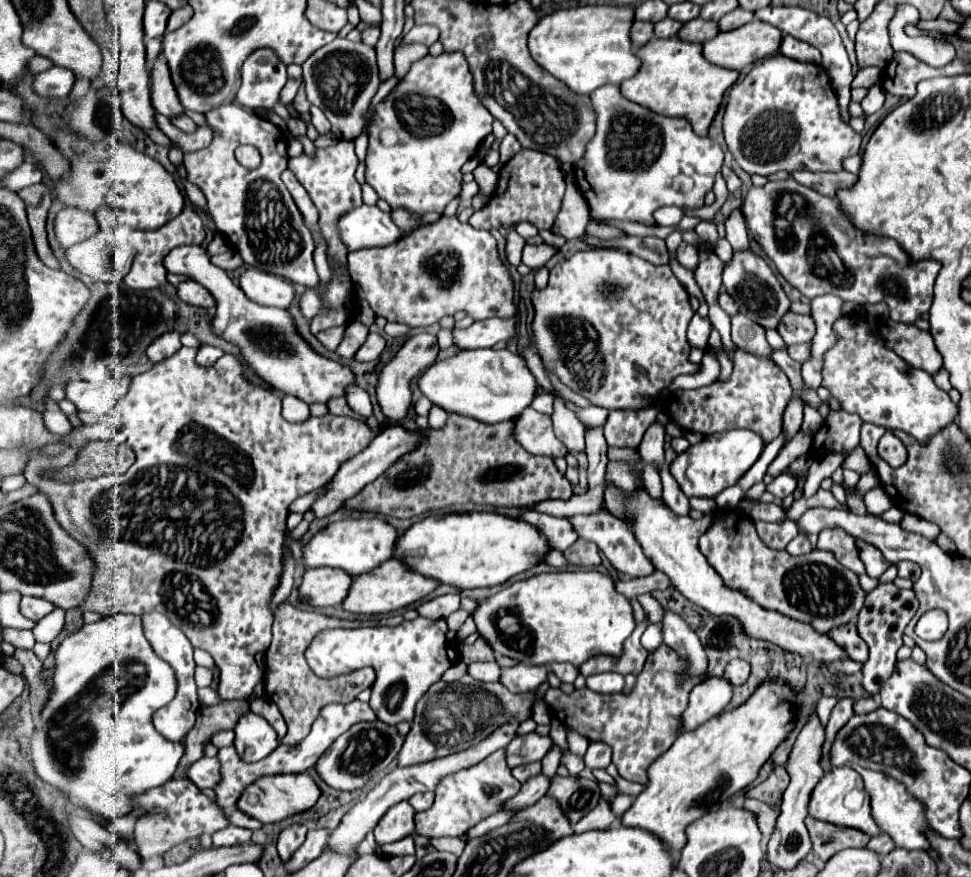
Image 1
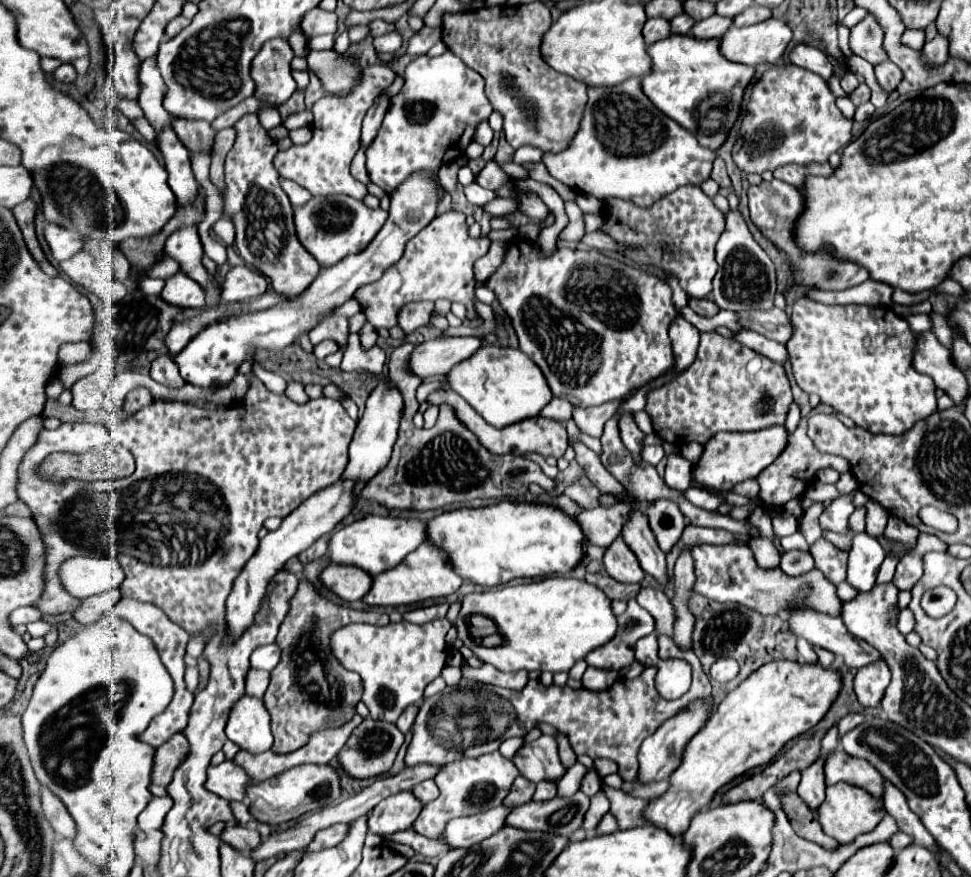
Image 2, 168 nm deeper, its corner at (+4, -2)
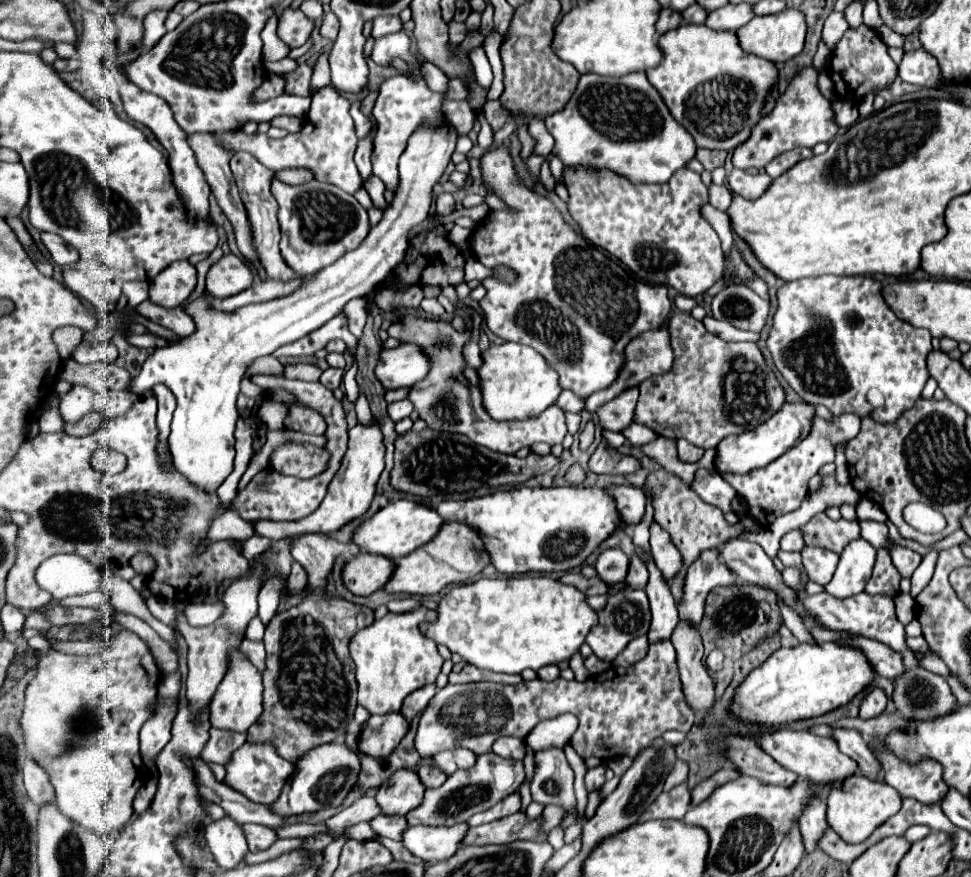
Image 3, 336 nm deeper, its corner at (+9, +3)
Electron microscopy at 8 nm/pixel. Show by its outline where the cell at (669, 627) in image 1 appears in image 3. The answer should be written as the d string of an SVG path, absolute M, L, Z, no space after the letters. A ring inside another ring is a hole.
M632 556L632 560L630 560L630 570L628 570L626 582L632 590L644 590L648 584L648 570L644 568L644 564L640 560L636 560L636 556Z

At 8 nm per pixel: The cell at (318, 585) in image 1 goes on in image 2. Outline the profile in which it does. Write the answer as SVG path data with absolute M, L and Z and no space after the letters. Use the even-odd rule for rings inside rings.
M329 565L321 573L321 581L327 589L337 593L345 601L359 601L365 597L365 591L371 589L373 575L357 569L355 565Z

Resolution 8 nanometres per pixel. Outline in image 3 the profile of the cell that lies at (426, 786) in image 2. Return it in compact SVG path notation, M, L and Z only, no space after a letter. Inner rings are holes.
M424 758L420 760L418 764L418 776L420 776L420 782L426 786L426 788L438 788L440 784L444 784L446 780L446 774L442 774L440 770L432 768L432 764L428 764L430 758Z

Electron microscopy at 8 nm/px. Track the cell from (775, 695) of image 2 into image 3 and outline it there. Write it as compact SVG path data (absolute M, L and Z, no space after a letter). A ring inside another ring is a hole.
M836 642L798 644L794 648L782 646L736 688L730 714L734 720L762 726L808 720L846 704L870 682L872 668L854 648L838 646Z

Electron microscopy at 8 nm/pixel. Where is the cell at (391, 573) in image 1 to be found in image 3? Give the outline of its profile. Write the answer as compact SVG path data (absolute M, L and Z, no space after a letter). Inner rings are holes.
M450 522L450 524L444 524L430 542L426 542L424 546L416 548L408 556L394 562L394 572L386 582L384 590L392 594L398 594L398 592L420 594L420 596L438 594L442 588L450 584L460 584L474 578L478 572L482 572L484 566L488 566L488 562L490 562L488 554L476 530L458 522Z

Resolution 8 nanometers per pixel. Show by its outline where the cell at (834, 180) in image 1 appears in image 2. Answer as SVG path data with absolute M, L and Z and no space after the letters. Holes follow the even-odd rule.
M829 163L827 165L783 165L783 167L777 167L773 171L773 175L795 187L803 187L803 181L807 175L829 177L829 175L833 175L833 167Z

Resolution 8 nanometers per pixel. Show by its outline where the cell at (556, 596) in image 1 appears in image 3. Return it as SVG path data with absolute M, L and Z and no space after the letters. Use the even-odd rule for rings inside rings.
M518 576L518 578L480 578L478 582L454 586L438 606L438 620L434 624L422 624L422 632L436 644L446 644L450 652L460 654L468 664L480 666L492 672L520 674L526 668L540 670L560 660L570 660L588 632L598 624L598 614L586 602L576 586L564 584L548 576Z

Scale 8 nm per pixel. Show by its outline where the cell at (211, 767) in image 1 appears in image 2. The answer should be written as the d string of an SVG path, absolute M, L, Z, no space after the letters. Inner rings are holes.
M223 761L221 765L209 767L209 779L205 787L229 801L245 801L249 777L245 769L239 769L239 765L233 765L233 761Z

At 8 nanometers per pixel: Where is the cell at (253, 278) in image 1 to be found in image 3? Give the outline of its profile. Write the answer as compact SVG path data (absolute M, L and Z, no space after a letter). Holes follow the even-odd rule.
M224 254L206 274L206 290L214 298L228 298L252 286L252 268L236 254Z

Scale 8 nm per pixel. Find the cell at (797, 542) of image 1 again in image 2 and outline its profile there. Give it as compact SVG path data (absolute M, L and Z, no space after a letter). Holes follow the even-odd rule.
M787 551L781 557L781 569L787 571L787 575L801 575L801 573L809 573L809 569L813 569L813 557L811 553L801 553L801 551Z

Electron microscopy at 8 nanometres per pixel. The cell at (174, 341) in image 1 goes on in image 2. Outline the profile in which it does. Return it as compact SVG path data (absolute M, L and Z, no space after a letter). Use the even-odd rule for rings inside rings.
M163 355L163 357L157 357L153 363L151 363L151 379L161 383L161 385L167 385L167 387L183 387L185 381L181 379L179 375L179 369L177 365L173 363L171 355Z

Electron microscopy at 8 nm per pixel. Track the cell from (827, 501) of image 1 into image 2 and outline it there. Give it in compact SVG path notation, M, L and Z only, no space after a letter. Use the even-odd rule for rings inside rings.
M815 503L813 507L809 507L801 519L801 525L799 525L799 533L805 537L805 540L809 545L813 545L819 538L822 537L822 530L819 526L819 517L824 511L822 503Z

